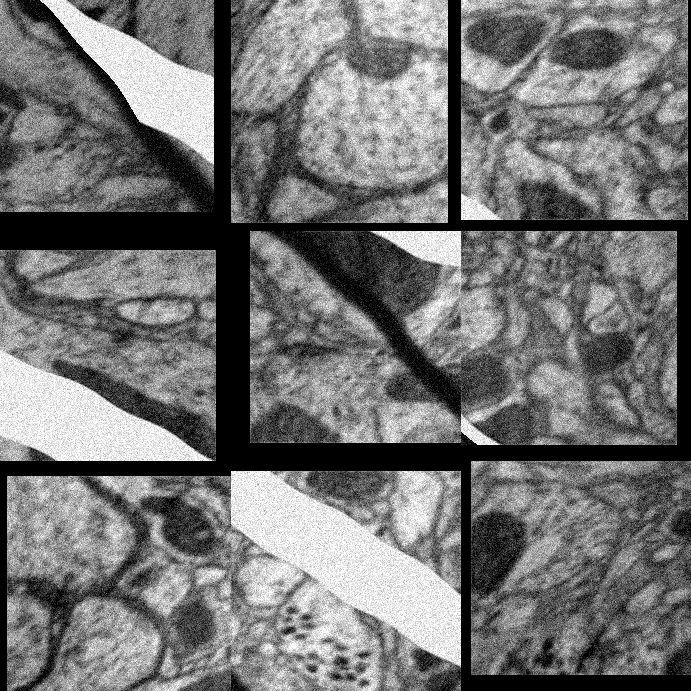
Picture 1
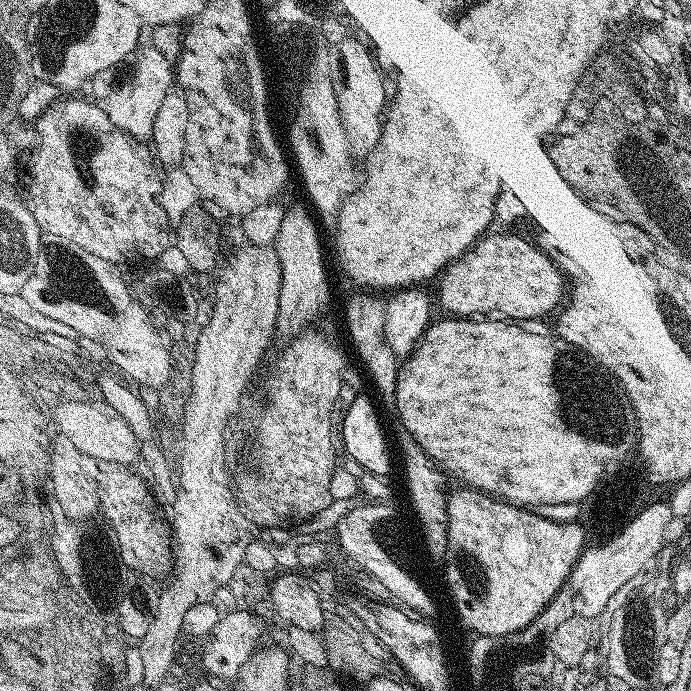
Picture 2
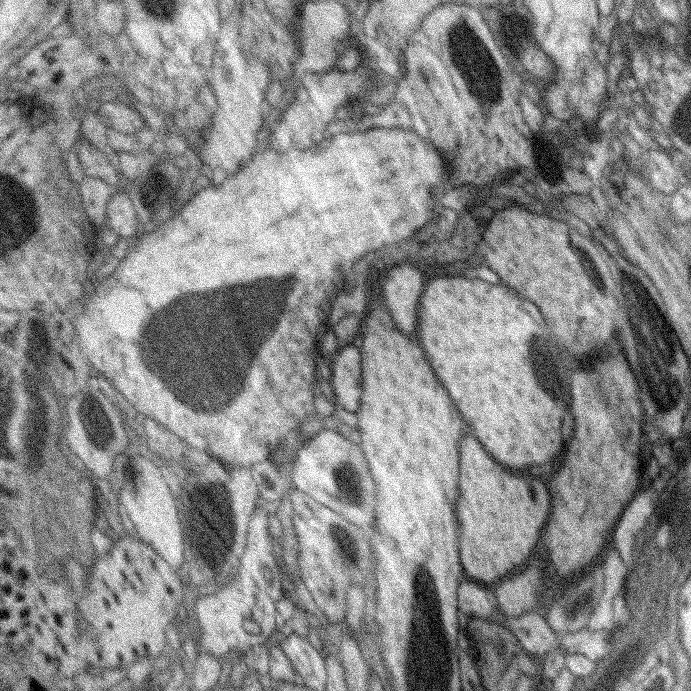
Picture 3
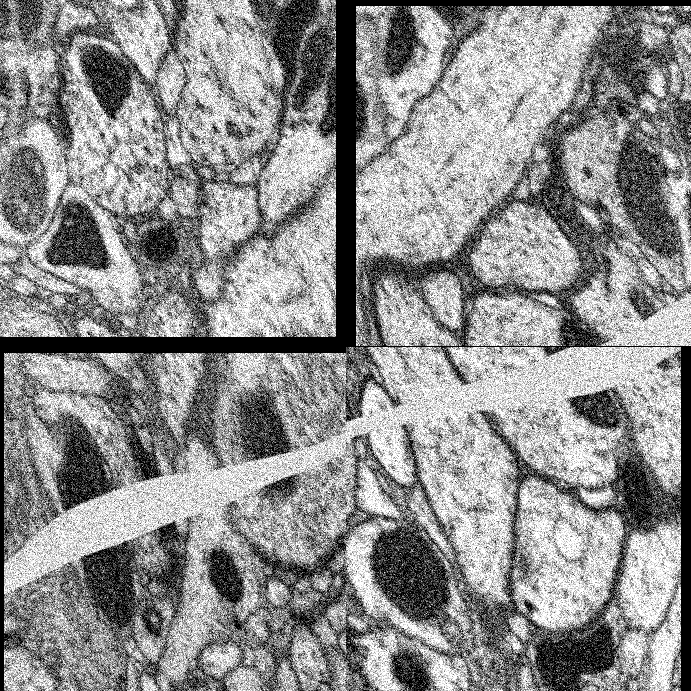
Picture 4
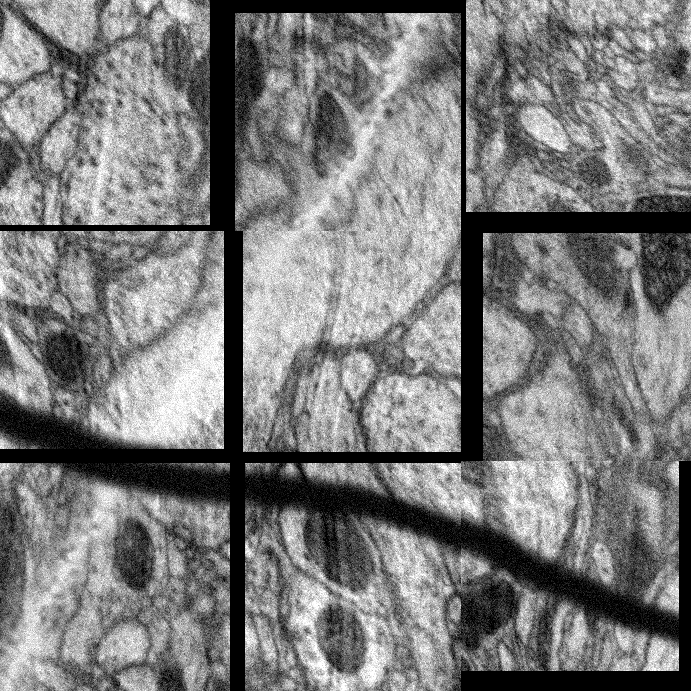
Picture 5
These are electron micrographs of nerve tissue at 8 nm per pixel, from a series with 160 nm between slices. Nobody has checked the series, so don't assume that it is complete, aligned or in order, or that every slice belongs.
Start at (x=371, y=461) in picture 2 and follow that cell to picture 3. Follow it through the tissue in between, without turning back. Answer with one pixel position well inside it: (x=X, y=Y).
(x=347, y=373)

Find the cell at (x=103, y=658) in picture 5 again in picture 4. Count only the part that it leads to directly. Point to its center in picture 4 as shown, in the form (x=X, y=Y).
(x=220, y=660)

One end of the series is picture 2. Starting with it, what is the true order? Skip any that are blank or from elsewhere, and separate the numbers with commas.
2, 4, 5, 1, 3

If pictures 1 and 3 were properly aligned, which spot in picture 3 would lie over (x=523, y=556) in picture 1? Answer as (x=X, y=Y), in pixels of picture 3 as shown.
(x=153, y=36)

